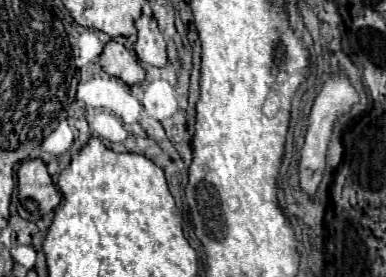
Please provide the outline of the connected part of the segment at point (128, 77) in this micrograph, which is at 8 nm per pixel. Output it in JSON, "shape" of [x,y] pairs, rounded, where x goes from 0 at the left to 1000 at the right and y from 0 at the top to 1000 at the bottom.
{"shape":[[[285,144],[269,166],[269,188],[259,195],[259,231],[285,274],[311,282],[332,310],[368,296],[378,274],[358,209],[337,181],[326,181],[321,159],[311,159],[301,144]]]}

